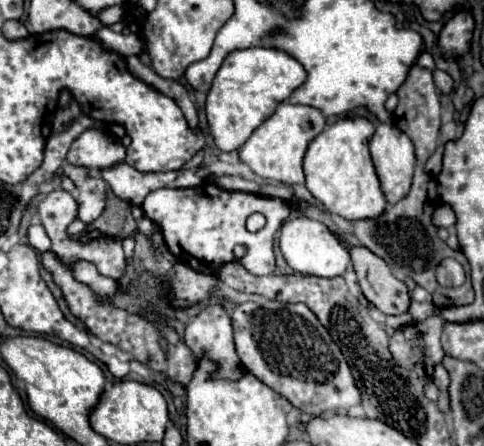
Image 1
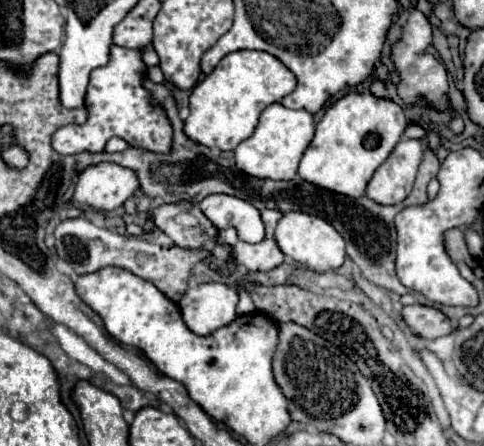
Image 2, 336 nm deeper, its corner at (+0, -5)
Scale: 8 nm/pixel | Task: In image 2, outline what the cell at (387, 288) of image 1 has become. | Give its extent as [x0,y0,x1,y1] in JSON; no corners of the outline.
[402,305,454,339]

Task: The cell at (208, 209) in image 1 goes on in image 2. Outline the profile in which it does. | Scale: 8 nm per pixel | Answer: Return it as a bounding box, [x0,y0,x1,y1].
[220,209,284,271]

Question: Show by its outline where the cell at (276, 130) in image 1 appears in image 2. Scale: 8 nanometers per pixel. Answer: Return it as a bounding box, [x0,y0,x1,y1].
[234,103,314,179]

